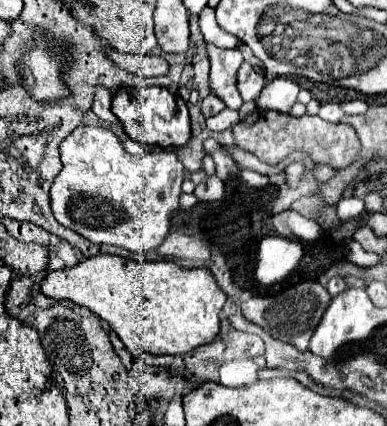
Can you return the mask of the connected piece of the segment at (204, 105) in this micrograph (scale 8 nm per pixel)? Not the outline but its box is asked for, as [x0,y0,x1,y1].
[201,94,225,118]

